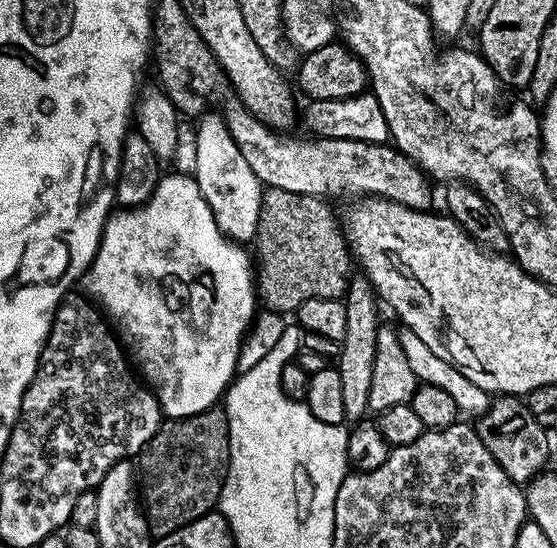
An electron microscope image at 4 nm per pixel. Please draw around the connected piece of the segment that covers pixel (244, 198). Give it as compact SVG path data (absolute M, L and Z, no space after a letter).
M223 115L207 116L199 121L201 124L195 125L198 146L196 181L214 214L214 222L218 222L225 236L233 242L255 241L264 188L254 170L250 170L246 158L242 158L242 150L238 150Z

